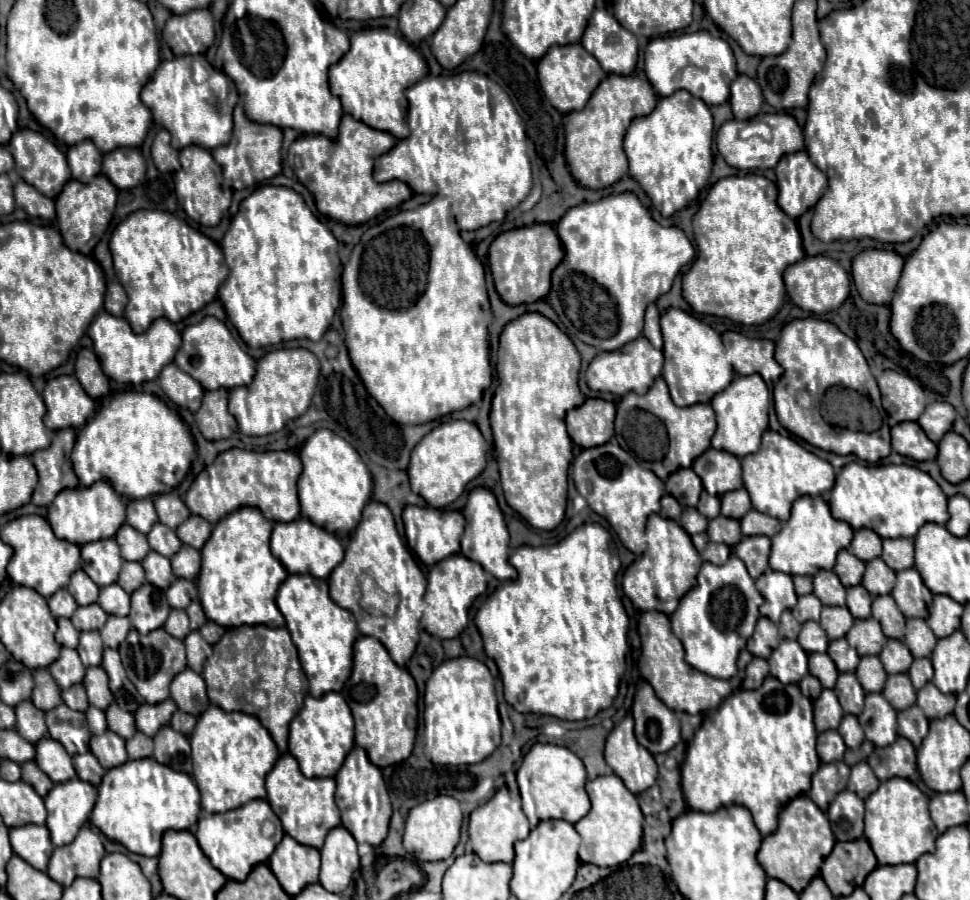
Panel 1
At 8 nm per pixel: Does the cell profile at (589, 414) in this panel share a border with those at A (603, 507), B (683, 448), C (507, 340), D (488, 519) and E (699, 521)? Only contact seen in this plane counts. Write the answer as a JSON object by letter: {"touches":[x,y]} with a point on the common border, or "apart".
{"A":{"touches":[594,446]},"B":{"touches":[614,419]},"C":{"touches":[565,423]},"D":"apart","E":"apart"}

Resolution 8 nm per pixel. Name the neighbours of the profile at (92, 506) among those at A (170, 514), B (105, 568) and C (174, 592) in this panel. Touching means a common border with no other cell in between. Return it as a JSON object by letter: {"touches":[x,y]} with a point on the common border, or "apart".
{"A":"apart","B":{"touches":[97,540]},"C":"apart"}

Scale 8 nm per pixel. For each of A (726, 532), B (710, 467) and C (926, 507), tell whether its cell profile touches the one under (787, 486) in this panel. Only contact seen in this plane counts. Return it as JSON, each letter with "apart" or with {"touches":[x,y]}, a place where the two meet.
{"A":"apart","B":{"touches":[741,472]},"C":{"touches":[833,485]}}

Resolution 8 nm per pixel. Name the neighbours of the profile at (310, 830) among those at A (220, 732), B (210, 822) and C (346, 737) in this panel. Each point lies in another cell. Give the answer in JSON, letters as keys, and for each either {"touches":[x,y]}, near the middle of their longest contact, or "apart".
{"A":{"touches":[266,776]},"B":{"touches":[276,815]},"C":{"touches":[303,773]}}

